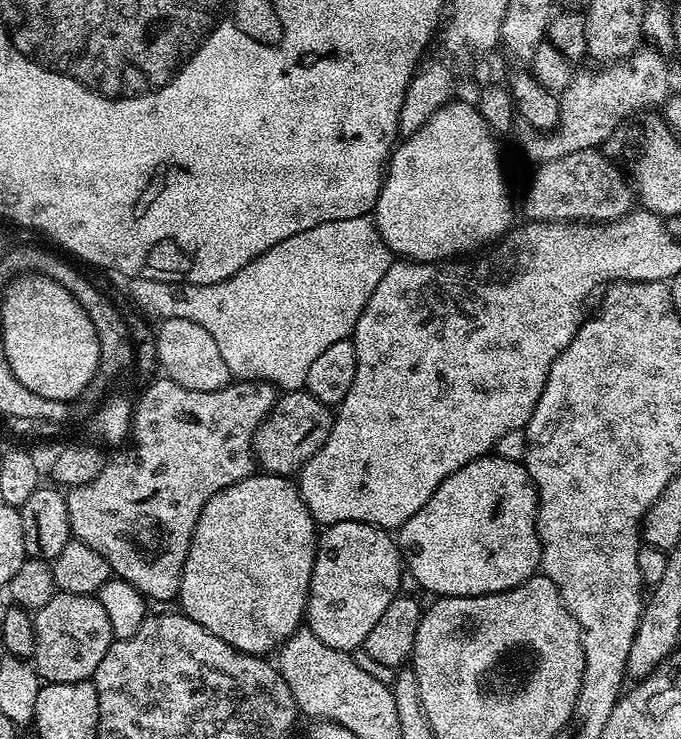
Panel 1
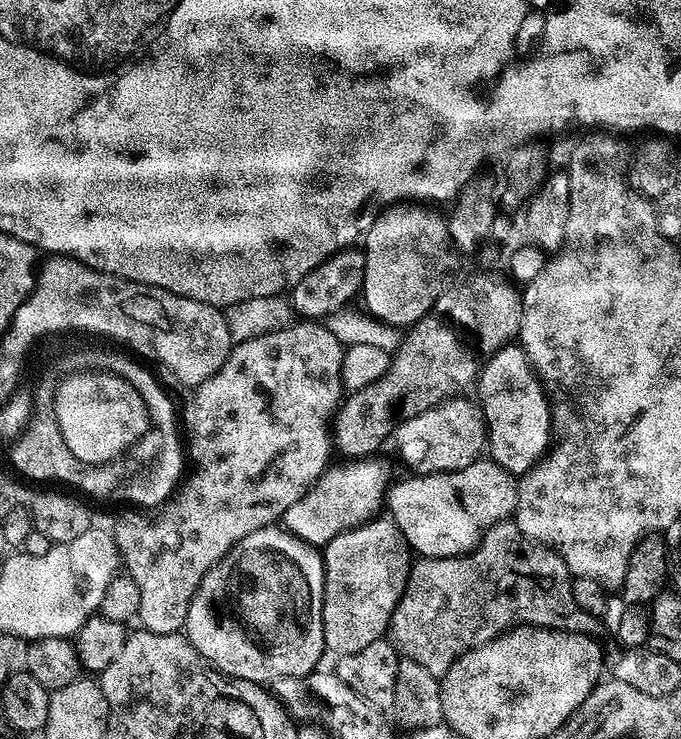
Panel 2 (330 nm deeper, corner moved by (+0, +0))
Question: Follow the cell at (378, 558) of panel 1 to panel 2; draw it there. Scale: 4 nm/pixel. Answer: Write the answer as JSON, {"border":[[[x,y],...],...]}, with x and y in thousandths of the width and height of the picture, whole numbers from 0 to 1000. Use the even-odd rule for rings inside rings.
{"border":[[[548,701],[537,709],[529,709],[523,714],[514,716],[512,720],[496,723],[483,736],[474,737],[473,751],[476,754],[476,824],[473,825],[473,842],[476,843],[476,874],[483,884],[493,882],[495,889],[508,885],[520,885],[520,880],[532,880],[536,874],[543,874],[543,869],[559,865],[571,854],[576,832],[584,820],[584,815],[593,802],[593,794],[599,786],[599,778],[608,762],[608,748],[601,742],[593,725],[584,717],[581,708],[573,701]]]}

